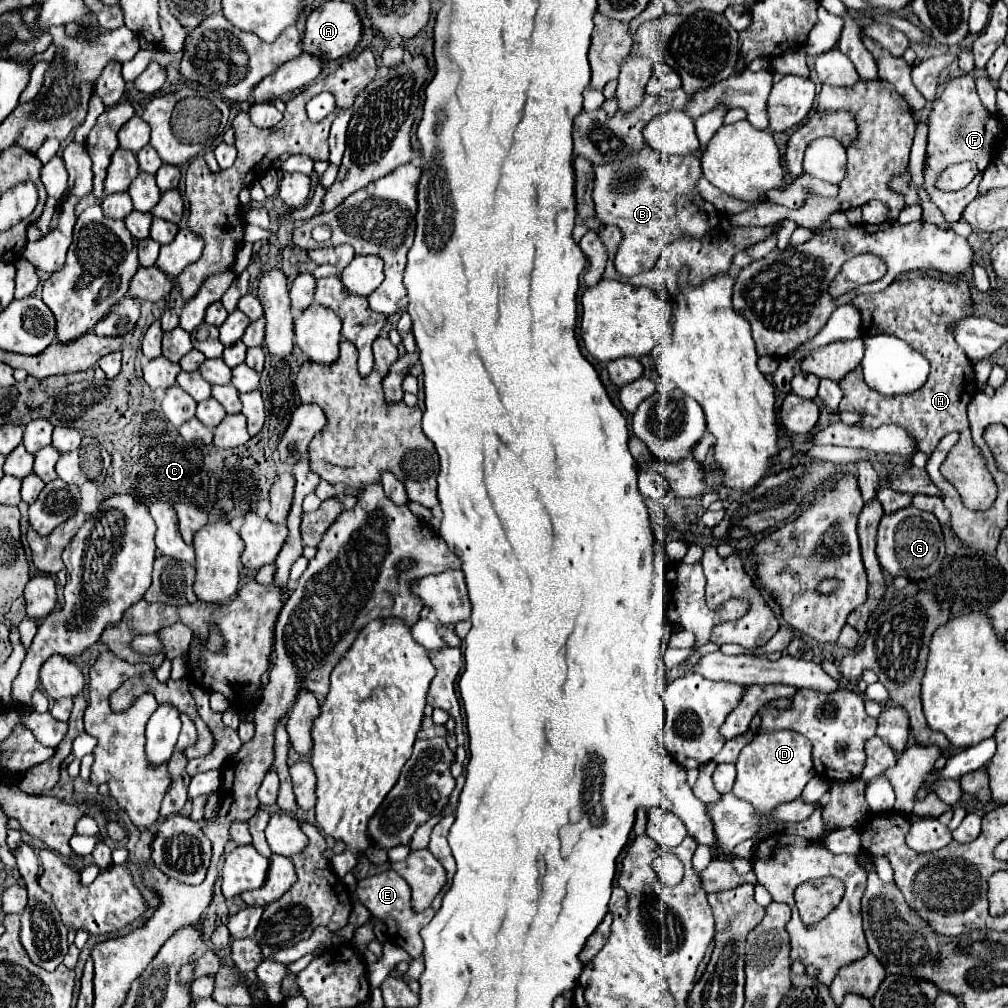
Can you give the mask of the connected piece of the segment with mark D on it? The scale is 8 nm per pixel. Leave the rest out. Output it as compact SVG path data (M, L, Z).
M776 731L776 733L758 733L742 751L736 761L736 783L732 787L732 793L736 797L748 801L756 813L766 816L776 809L776 805L782 805L784 801L792 801L800 797L806 783L814 777L812 769L812 745L810 741L792 731Z

